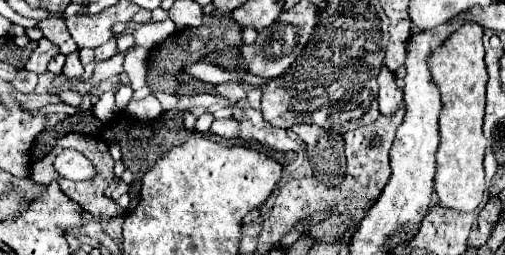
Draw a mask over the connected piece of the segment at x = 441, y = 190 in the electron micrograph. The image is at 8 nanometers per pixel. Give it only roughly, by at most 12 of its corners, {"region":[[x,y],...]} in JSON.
{"region":[[465,23],[429,59],[441,91],[439,205],[483,197],[483,29]]}

